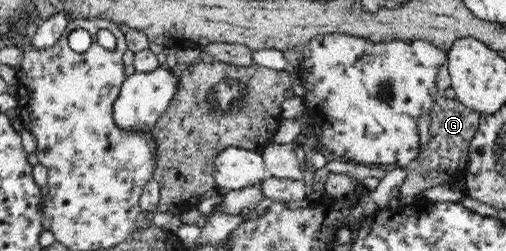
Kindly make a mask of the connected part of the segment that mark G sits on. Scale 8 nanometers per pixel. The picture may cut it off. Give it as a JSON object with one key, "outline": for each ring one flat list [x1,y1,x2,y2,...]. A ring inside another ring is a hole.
{"outline":[[443,95,435,101,430,115,431,140,429,140,427,148,421,150,415,160,406,164,407,179,398,190,399,199,407,196,421,196,429,188,445,185,447,182,457,179,456,172,466,168,468,147,477,133,479,122,483,116,481,113,466,108,456,97,447,99]]}

